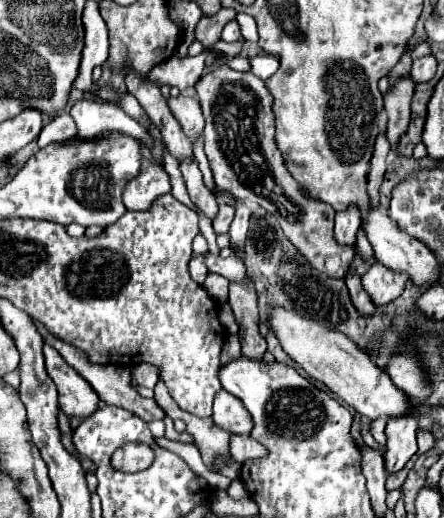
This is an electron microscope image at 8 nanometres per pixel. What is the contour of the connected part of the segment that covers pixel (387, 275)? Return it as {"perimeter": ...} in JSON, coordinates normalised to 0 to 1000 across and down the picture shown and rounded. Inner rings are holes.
{"perimeter":[[[842,508],[815,531],[815,550],[838,573],[842,589],[874,589],[878,581],[901,573],[914,542],[919,542],[914,527],[887,527],[883,519],[860,515],[860,508]]]}

